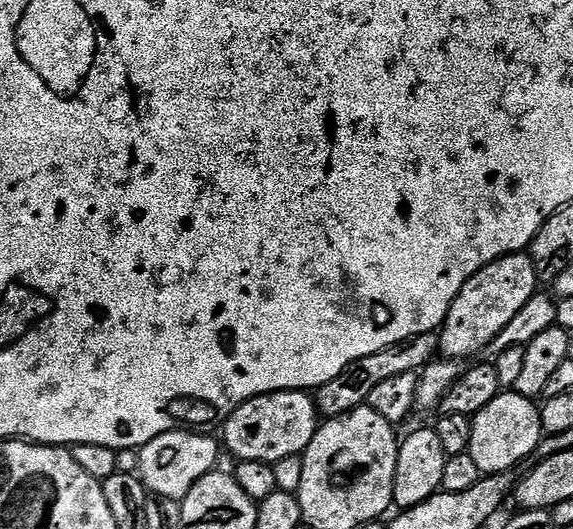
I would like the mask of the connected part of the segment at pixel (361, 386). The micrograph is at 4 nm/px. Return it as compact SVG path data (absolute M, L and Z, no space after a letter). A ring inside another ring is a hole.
M431 332L429 334L417 334L415 338L409 338L407 342L400 342L396 346L389 346L372 356L357 358L340 376L332 376L328 384L318 387L313 395L314 404L318 408L318 413L323 419L344 416L352 412L357 406L365 406L368 395L375 390L384 380L389 380L391 376L404 376L404 372L418 372L429 362L435 361L438 349L438 335Z

